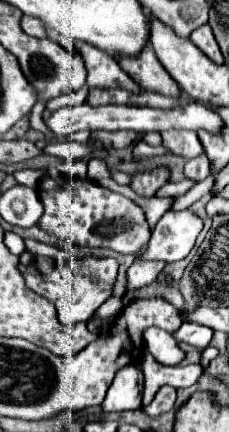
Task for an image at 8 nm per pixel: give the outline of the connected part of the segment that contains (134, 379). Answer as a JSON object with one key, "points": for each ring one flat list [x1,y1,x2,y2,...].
{"points":[[129,365,117,373,101,407,105,413,139,409,141,395,143,395,143,371,139,365]]}

